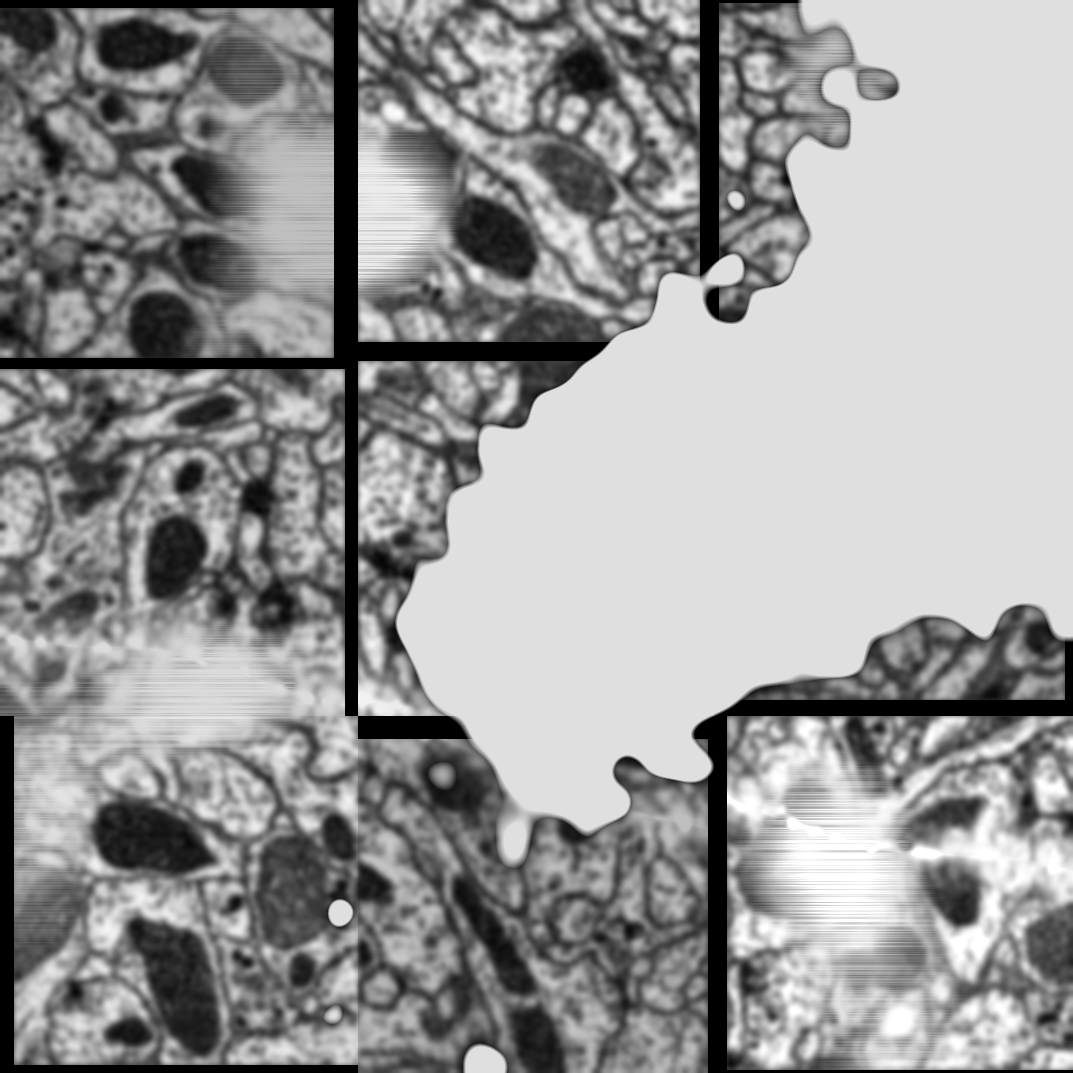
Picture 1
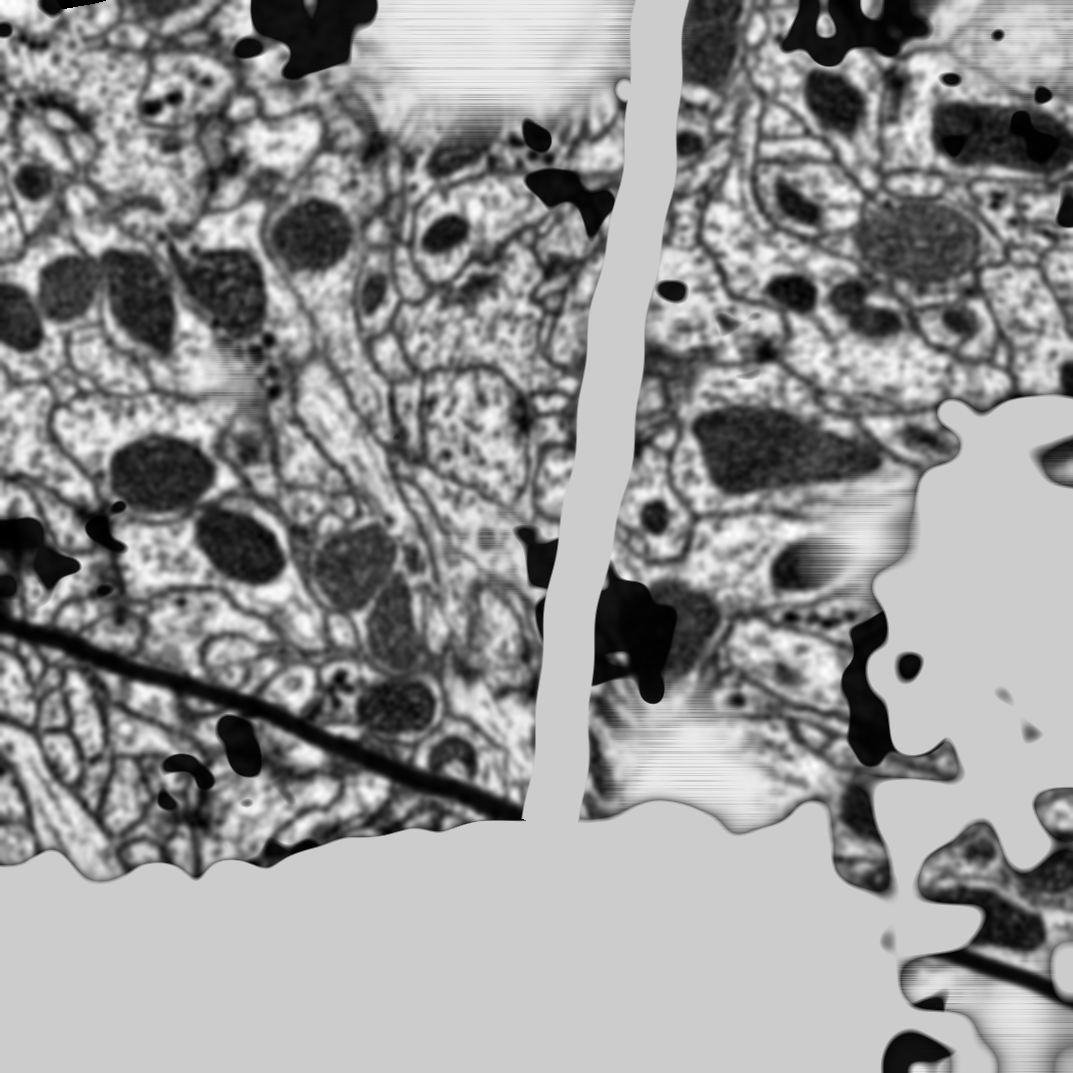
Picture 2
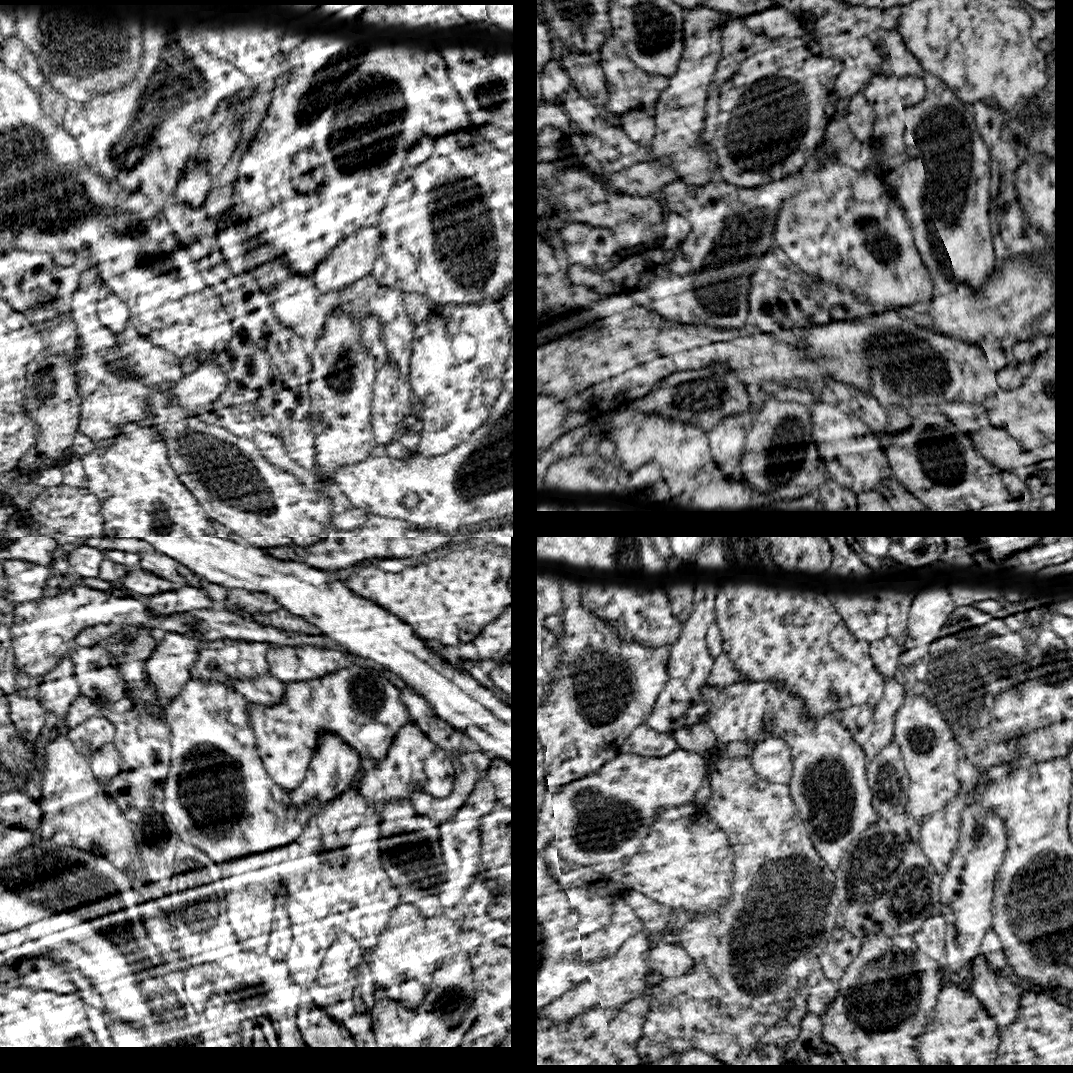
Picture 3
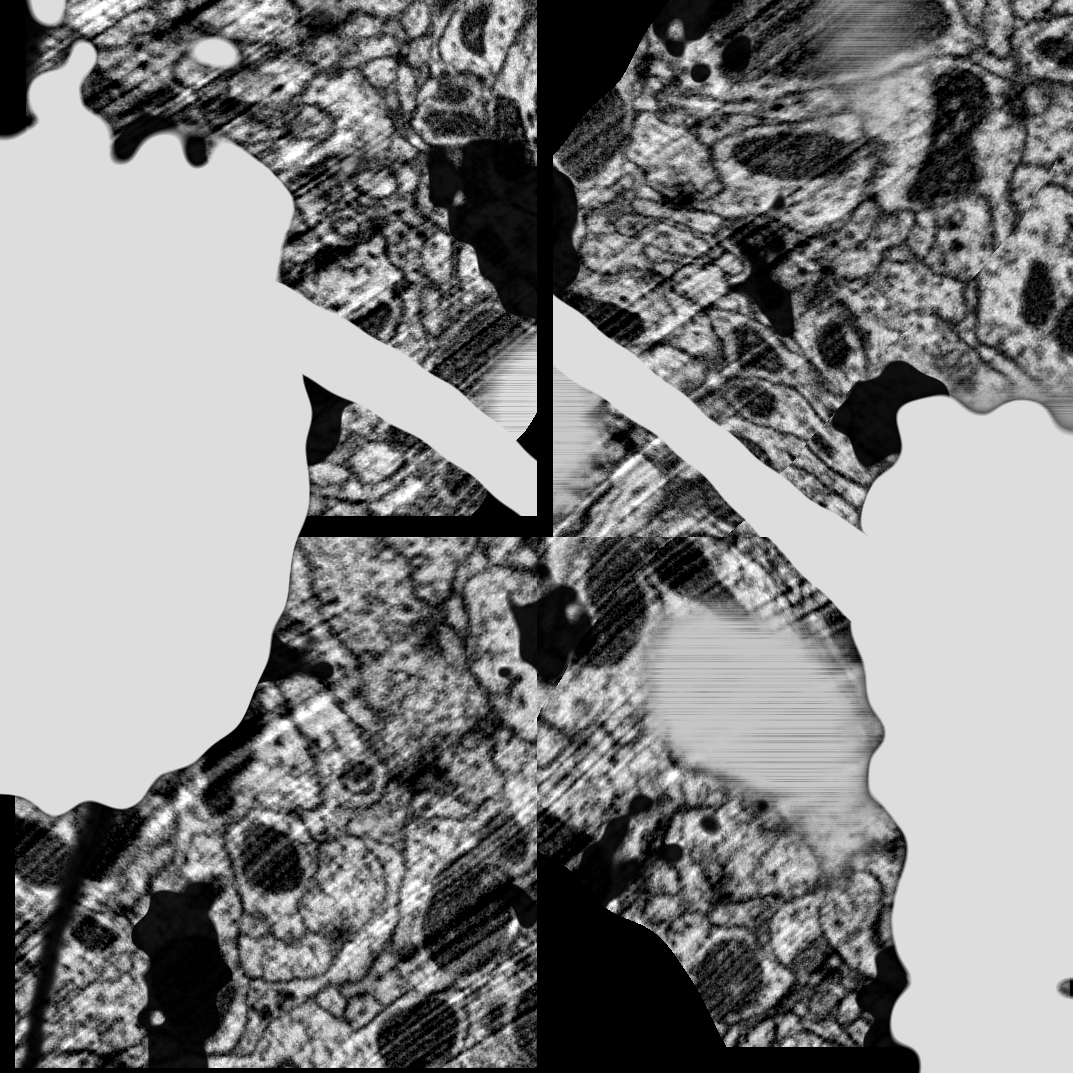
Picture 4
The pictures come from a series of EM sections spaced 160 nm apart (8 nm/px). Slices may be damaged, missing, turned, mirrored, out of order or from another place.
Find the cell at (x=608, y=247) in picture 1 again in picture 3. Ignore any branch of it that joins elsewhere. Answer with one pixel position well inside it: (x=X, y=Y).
(x=60, y=687)

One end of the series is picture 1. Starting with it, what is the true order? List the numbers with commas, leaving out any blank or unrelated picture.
1, 2, 4, 3

